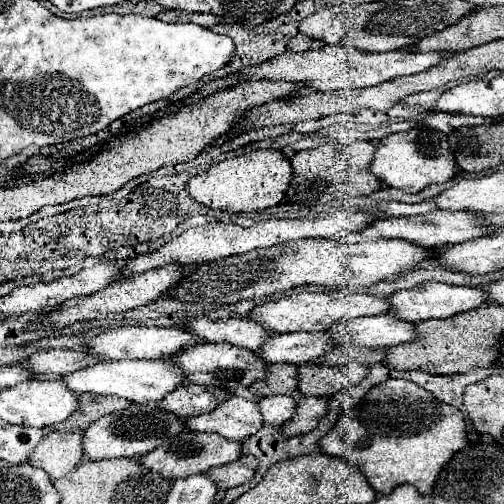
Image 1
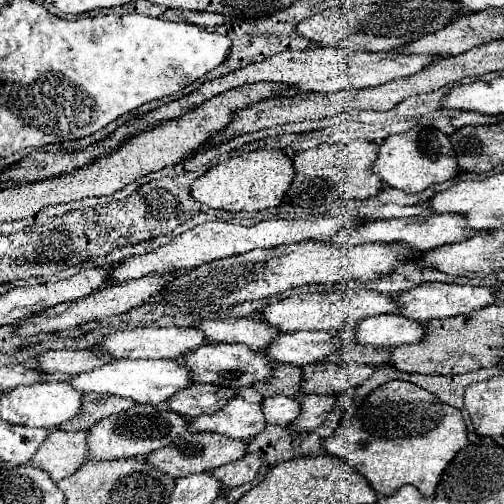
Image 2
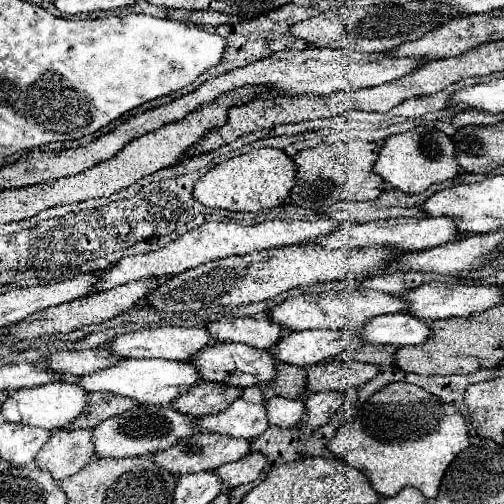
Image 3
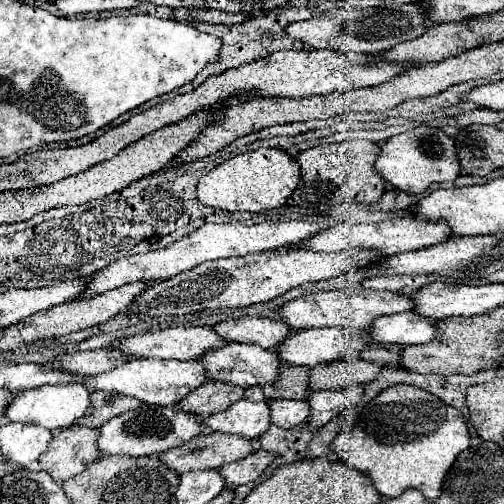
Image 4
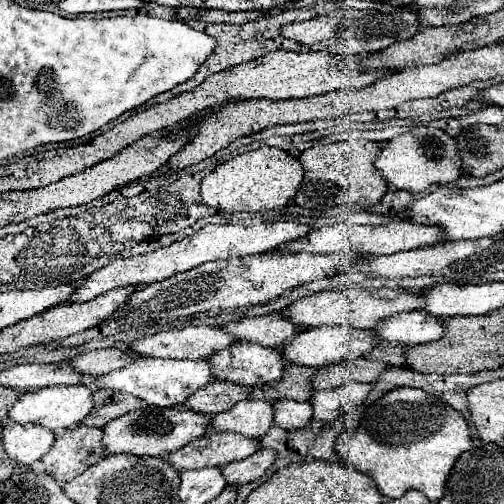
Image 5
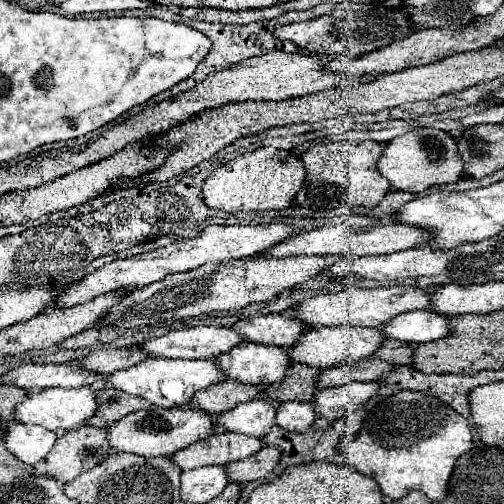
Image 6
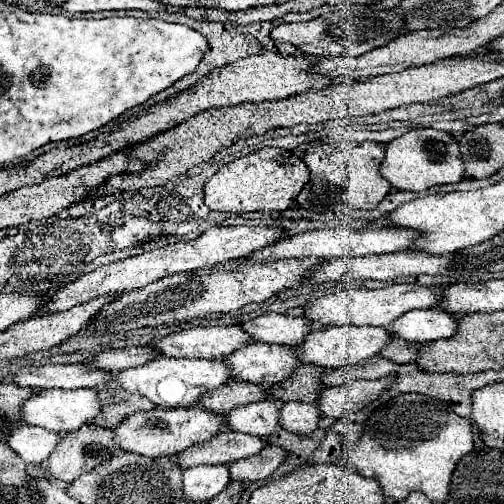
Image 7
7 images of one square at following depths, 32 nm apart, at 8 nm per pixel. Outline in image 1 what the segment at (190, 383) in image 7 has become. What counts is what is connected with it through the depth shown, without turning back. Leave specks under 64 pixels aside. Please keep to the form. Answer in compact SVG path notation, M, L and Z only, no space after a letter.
M122 360L122 362L98 362L94 366L80 368L76 372L62 376L62 382L76 394L82 394L82 392L102 394L102 396L110 394L110 396L126 398L130 402L146 404L146 402L158 402L164 394L184 384L184 376L172 364L164 360L132 360L132 362Z

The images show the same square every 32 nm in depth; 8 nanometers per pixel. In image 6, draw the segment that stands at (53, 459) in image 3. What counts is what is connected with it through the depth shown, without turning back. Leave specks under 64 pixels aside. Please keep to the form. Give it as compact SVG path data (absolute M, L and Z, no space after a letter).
M92 426L68 430L56 440L54 448L44 458L46 474L66 484L80 476L84 470L94 468L110 452L112 450L106 442L106 430Z

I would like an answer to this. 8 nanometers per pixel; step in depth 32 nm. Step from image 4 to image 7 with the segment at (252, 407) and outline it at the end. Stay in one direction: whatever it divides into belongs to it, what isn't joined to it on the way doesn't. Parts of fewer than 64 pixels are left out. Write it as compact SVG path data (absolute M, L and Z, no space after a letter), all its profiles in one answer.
M260 400L260 402L244 404L224 414L224 422L228 430L266 438L278 426L278 412L280 412L280 406L274 400Z

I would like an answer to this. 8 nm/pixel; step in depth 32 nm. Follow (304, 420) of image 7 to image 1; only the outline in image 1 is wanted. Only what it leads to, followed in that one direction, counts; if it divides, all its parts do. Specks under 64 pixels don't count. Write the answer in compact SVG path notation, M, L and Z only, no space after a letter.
M268 396L260 402L260 414L264 418L264 424L282 426L296 410L296 400L292 396Z

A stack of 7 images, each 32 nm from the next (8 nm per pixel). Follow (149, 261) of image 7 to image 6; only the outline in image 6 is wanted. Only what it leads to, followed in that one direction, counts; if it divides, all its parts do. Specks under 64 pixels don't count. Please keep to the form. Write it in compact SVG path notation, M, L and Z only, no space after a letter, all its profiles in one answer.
M280 222L276 224L256 224L256 226L206 226L196 238L190 240L178 240L166 248L158 248L146 254L138 254L132 258L124 260L114 260L112 264L106 264L98 268L96 272L84 276L84 280L70 284L66 294L56 300L54 306L74 306L74 304L84 304L96 296L102 296L112 290L132 290L132 288L142 288L146 284L152 284L156 280L164 280L170 274L176 272L188 272L192 268L198 268L208 262L224 262L230 258L244 258L244 256L254 256L262 254L268 248L300 234L296 226L284 226Z

